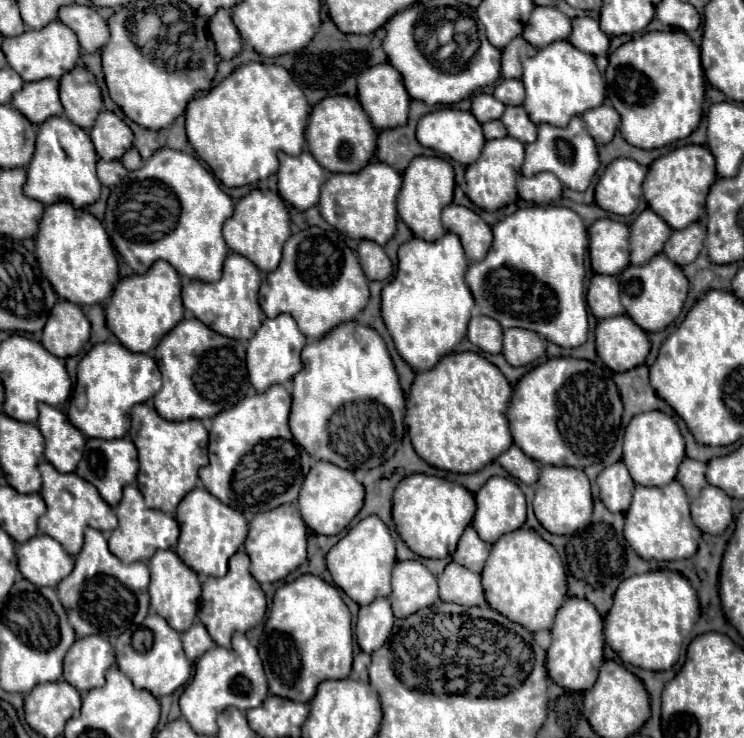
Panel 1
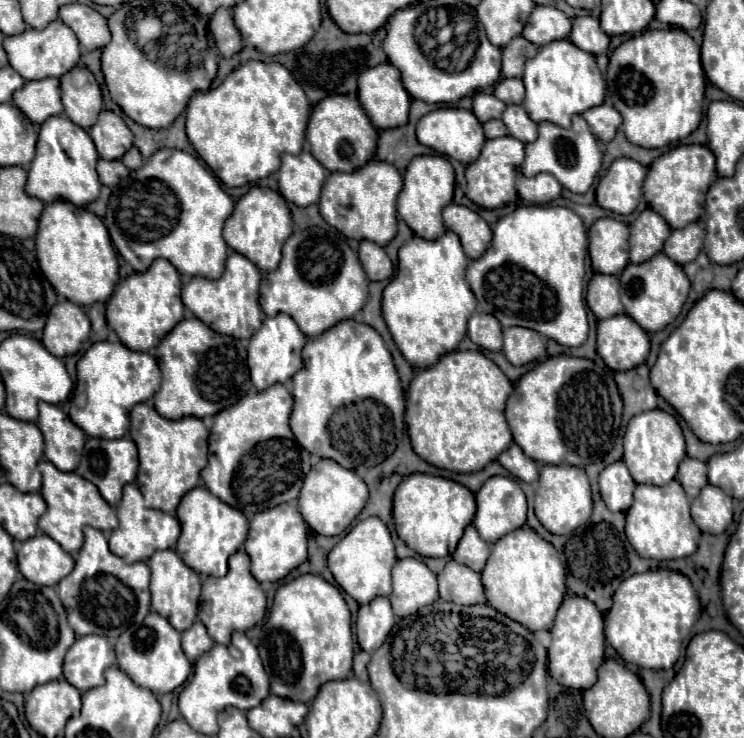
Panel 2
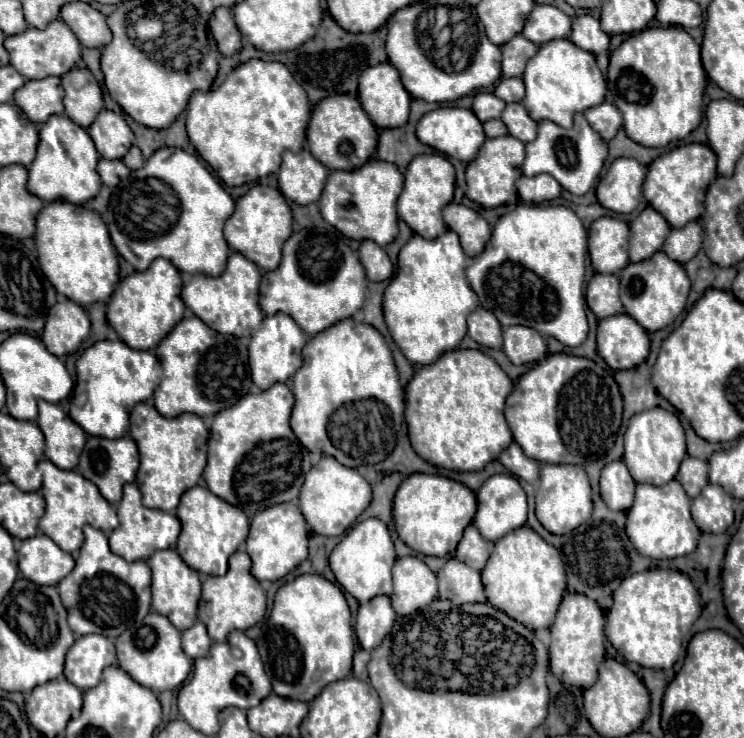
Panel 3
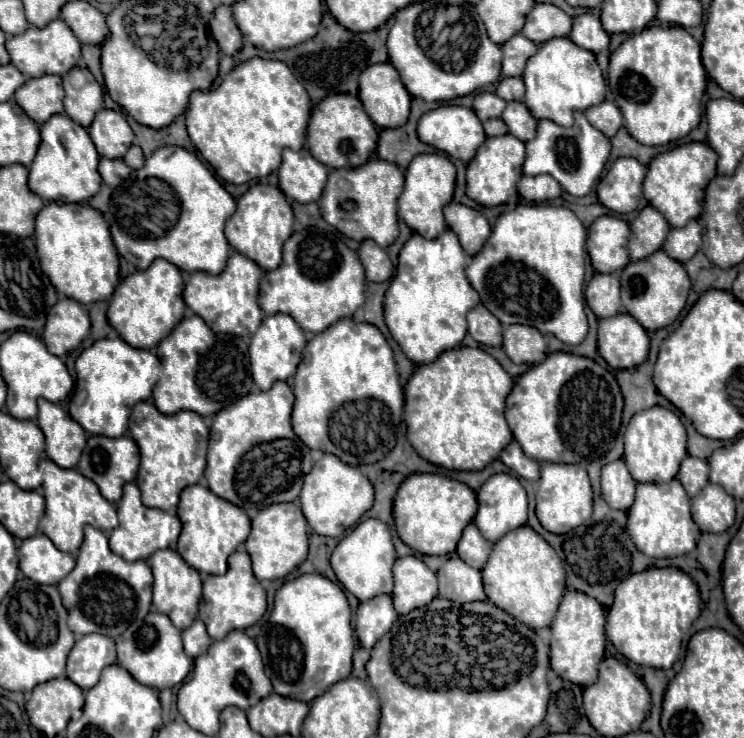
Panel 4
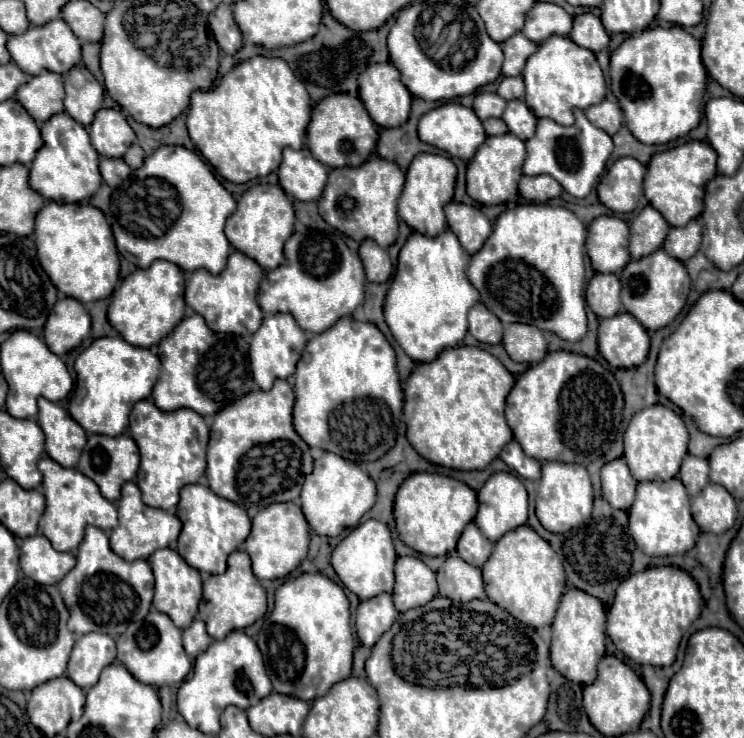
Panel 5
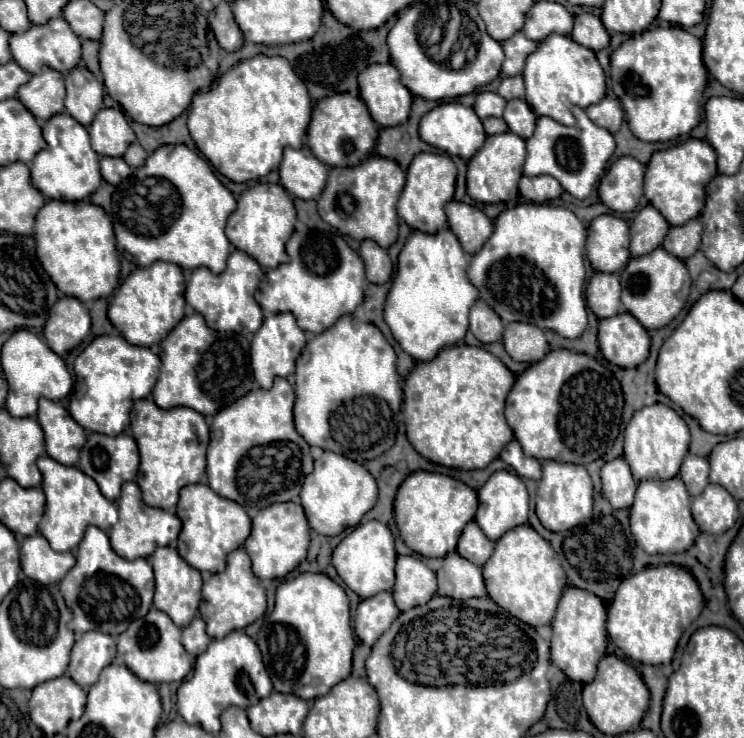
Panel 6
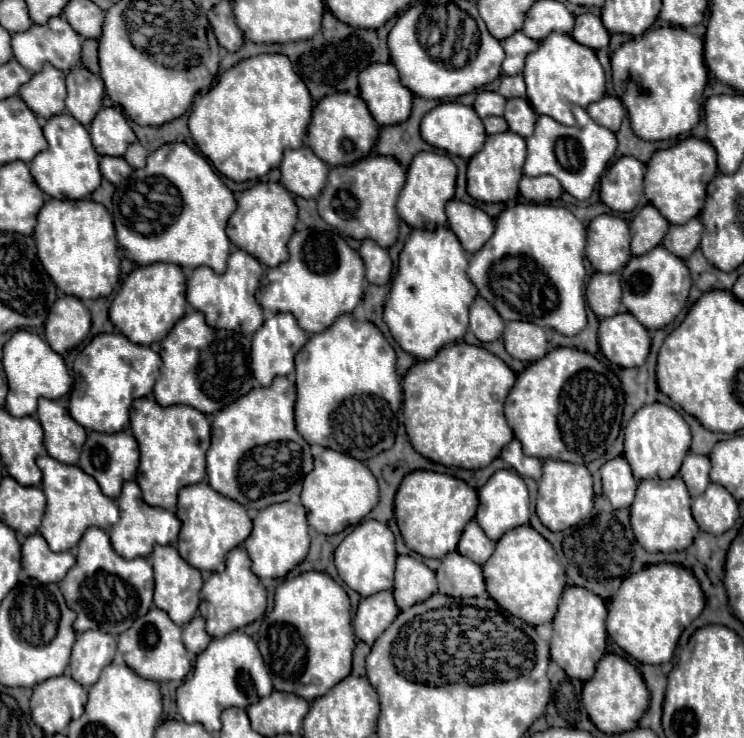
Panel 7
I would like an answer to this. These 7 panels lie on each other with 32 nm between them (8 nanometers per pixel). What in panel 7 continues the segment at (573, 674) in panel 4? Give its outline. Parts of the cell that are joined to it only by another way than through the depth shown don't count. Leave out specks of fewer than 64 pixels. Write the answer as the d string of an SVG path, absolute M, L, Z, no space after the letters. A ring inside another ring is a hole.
M566 586L562 600L558 604L558 612L554 616L554 636L550 642L552 660L568 672L568 676L578 680L592 678L596 662L606 652L606 602L594 592L580 586Z

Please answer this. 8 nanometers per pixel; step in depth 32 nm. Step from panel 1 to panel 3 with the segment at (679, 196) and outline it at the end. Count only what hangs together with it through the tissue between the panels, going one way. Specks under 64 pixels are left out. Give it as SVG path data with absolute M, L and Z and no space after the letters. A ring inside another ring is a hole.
M686 144L658 156L650 166L644 180L644 198L656 212L660 212L672 228L698 220L702 214L704 192L716 178L716 154L708 144Z

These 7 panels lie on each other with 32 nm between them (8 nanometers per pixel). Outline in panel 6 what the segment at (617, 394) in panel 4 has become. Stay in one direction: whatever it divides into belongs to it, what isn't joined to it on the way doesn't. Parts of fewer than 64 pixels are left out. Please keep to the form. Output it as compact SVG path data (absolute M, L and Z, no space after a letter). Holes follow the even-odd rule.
M566 348L548 352L540 362L528 366L518 374L516 384L512 386L506 398L506 422L514 432L514 438L520 440L526 456L536 456L538 460L564 460L572 464L590 464L604 456L604 452L614 444L620 422L622 422L624 396L616 376L594 360L588 354L572 352Z

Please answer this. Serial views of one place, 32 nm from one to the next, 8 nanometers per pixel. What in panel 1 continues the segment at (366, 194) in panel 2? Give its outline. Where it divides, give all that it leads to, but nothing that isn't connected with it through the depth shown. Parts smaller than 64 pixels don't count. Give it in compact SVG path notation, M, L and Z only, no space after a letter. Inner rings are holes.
M368 162L354 174L332 174L320 194L322 218L354 240L372 240L384 246L396 234L396 196L402 186L402 176L384 162Z

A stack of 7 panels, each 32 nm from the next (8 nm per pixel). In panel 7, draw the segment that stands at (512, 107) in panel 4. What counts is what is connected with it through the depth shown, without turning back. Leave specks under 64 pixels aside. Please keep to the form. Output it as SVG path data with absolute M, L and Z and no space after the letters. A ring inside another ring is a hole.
M510 98L506 102L504 120L508 122L510 130L516 132L516 134L520 134L522 138L532 136L536 118L538 118L538 114L534 112L534 108L530 106L530 102L526 98Z

